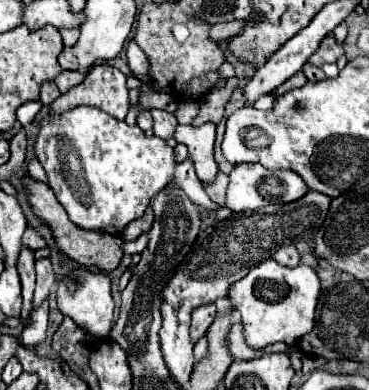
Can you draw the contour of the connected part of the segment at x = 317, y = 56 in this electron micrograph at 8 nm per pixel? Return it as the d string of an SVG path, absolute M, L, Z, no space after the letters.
M328 34L328 36L320 42L320 48L310 56L308 64L312 64L312 66L322 66L322 64L328 64L328 62L336 62L342 54L344 54L344 46L336 42L334 34Z

